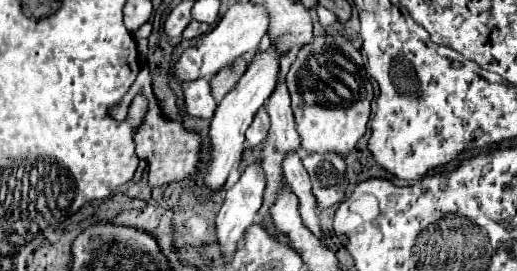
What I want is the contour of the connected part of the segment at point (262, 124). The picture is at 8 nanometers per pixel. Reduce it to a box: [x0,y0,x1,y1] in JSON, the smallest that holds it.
[245,107,269,147]

